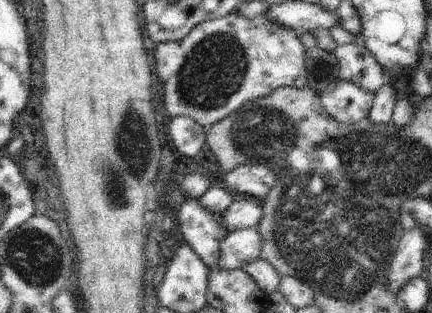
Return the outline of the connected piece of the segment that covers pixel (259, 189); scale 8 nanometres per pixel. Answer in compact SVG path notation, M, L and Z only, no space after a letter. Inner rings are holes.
M242 164L224 176L227 191L241 192L266 200L277 182L275 174L265 166Z

